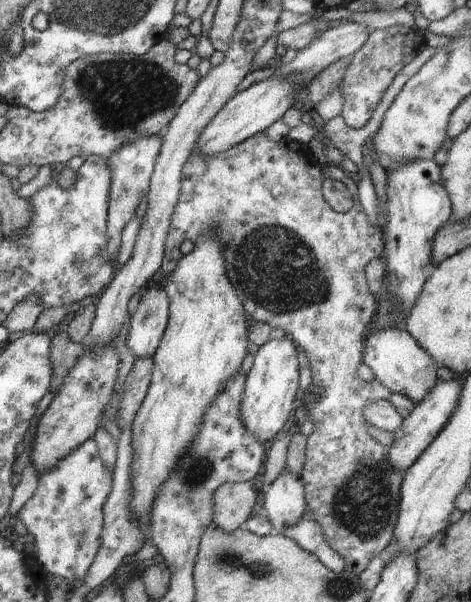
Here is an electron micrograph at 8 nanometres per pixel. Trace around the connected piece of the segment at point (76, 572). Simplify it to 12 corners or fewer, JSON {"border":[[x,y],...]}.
{"border":[[93,438],[38,475],[16,517],[73,586],[101,544],[112,475]]}

